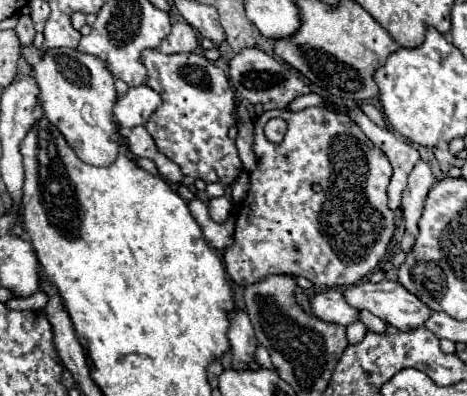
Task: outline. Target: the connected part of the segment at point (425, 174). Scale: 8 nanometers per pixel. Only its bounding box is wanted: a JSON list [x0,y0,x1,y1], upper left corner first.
[401,160,435,252]

